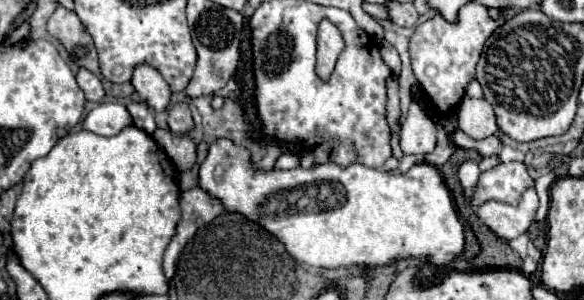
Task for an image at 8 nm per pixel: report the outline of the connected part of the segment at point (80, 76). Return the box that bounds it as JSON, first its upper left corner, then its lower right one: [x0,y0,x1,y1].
[77,68,105,102]

